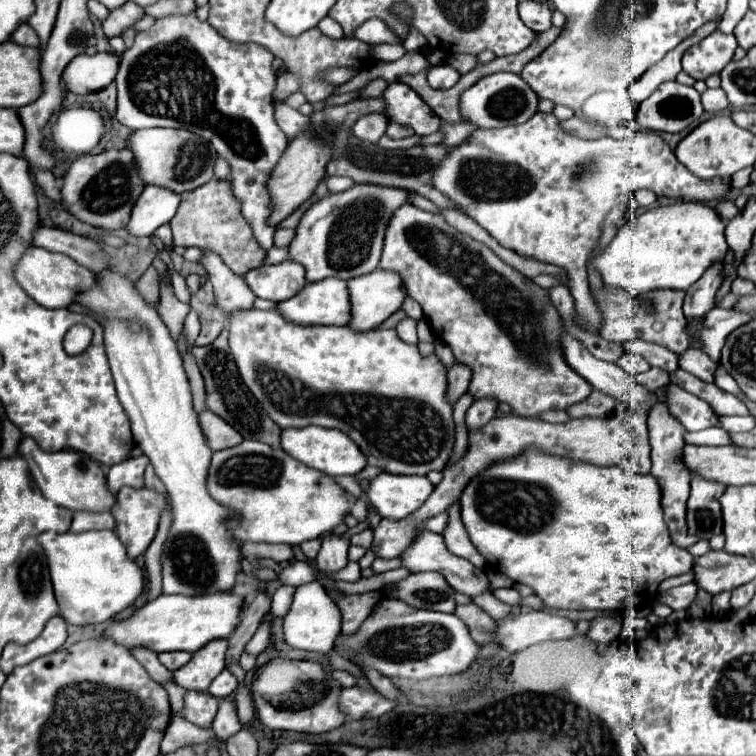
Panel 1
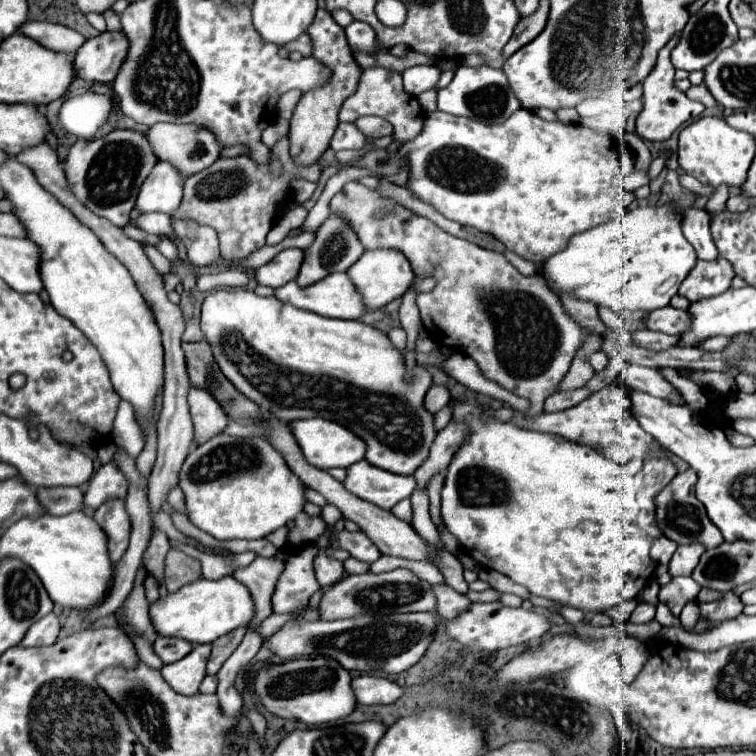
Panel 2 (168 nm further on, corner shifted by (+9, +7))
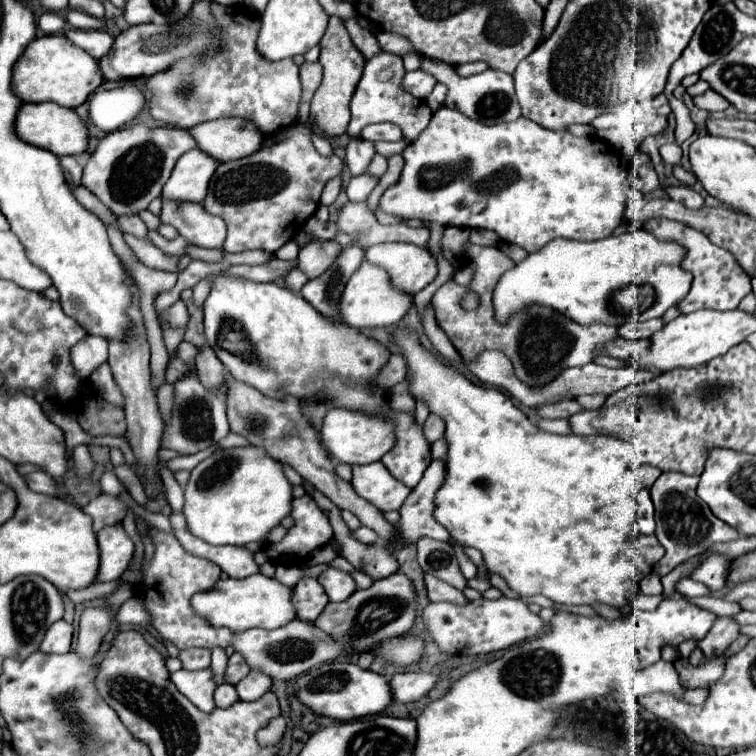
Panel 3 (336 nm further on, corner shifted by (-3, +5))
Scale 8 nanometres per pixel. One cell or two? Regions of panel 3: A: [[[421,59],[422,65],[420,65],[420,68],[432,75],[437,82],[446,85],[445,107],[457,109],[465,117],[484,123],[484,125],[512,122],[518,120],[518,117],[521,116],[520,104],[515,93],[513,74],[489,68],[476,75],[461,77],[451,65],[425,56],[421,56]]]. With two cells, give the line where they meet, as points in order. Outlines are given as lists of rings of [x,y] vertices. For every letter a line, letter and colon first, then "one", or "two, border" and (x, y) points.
A: one

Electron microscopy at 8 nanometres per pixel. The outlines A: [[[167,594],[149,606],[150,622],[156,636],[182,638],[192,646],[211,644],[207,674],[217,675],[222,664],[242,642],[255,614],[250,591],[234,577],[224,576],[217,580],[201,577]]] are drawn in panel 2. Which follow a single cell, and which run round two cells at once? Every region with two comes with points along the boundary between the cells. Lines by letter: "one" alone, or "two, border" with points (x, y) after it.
A: two, border (246, 626), (237, 626), (219, 636), (211, 644)

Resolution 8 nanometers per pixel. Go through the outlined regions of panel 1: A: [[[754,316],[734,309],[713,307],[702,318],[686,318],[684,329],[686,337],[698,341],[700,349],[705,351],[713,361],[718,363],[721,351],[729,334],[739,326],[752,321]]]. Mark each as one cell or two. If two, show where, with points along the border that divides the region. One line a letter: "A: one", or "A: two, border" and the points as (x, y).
A: one

